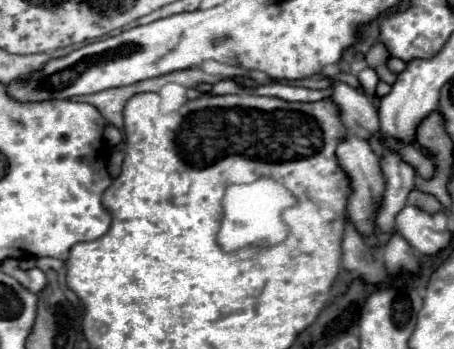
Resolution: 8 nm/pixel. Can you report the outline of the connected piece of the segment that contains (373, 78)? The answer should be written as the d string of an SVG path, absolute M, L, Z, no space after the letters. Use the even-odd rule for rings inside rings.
M364 68L360 74L358 74L358 80L360 80L360 86L364 90L366 96L374 96L376 94L376 84L378 84L378 76L372 68Z

